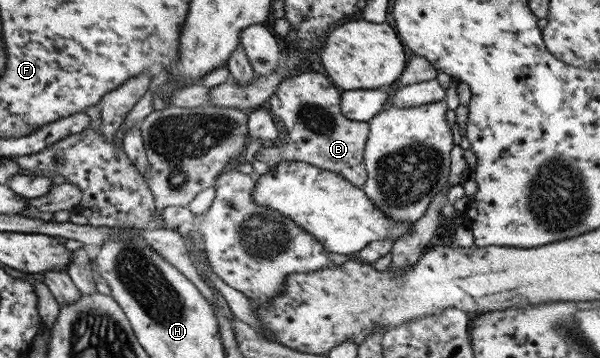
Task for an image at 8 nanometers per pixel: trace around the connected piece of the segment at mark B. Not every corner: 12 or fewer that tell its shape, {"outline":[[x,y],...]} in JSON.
{"outline":[[320,73],[284,78],[267,102],[287,138],[255,159],[337,173],[360,188],[367,122],[341,114]]}

